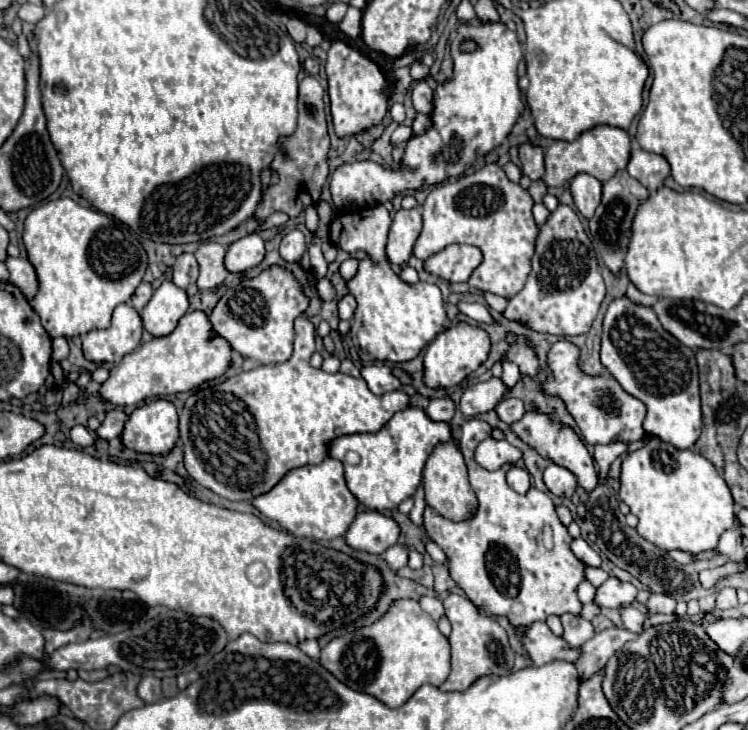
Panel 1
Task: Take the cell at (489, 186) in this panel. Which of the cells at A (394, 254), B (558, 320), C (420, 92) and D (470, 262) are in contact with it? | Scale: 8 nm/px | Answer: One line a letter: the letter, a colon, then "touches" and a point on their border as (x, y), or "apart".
A: touches (420, 231)
B: touches (530, 265)
C: apart
D: touches (462, 243)

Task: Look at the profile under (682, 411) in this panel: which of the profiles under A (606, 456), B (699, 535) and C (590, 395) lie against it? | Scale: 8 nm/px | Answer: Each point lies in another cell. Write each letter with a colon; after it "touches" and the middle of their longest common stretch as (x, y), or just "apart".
A: apart
B: touches (669, 443)
C: touches (635, 397)

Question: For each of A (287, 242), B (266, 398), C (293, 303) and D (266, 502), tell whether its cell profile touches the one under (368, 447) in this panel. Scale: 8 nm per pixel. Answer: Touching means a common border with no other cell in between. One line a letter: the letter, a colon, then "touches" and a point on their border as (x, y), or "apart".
A: apart
B: touches (364, 432)
C: apart
D: touches (345, 479)

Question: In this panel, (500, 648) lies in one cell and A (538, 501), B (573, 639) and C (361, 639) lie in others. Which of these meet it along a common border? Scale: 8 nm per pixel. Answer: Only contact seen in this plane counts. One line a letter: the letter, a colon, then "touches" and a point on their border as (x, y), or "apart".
A: touches (478, 607)
B: apart
C: touches (450, 660)

